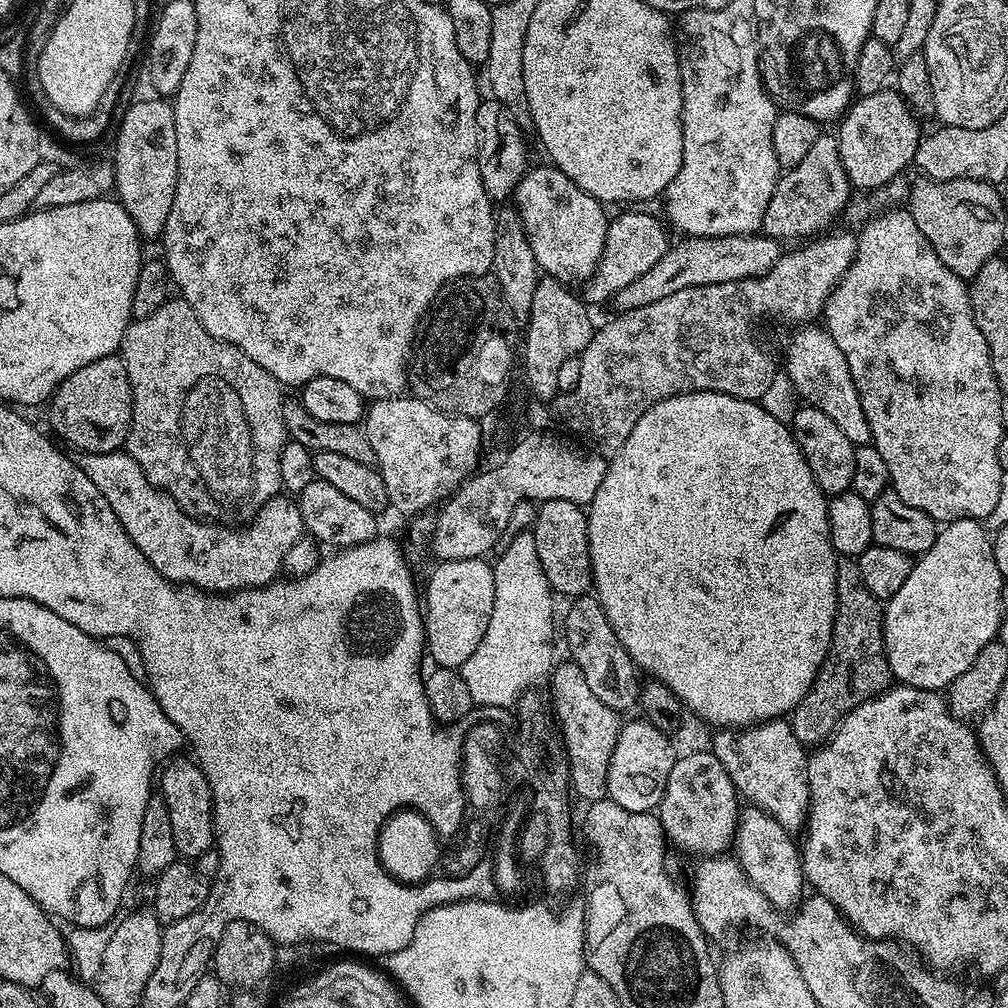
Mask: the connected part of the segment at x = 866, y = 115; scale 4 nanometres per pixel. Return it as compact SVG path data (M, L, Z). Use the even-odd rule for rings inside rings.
M888 86L869 96L860 96L845 111L839 121L838 150L853 189L880 188L915 161L916 147L922 139L915 118L913 109L909 108L903 96Z

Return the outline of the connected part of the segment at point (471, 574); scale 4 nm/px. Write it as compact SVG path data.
M466 558L465 560L440 560L437 568L433 570L432 577L428 580L428 604L426 600L426 615L424 616L424 631L426 633L426 652L430 657L432 655L432 664L441 668L459 669L474 654L478 647L478 642L482 642L482 634L486 634L486 626L490 626L490 614L494 610L494 574L493 565L484 558Z

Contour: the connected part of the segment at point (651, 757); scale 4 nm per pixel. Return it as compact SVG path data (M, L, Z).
M637 718L623 725L610 758L607 799L618 802L622 810L652 812L659 809L670 770L675 766L678 752L672 749L669 733L655 728L649 720Z

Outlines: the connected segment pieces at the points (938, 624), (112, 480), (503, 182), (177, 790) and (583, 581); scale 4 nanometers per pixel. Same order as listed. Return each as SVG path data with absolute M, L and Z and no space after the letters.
M954 520L945 523L937 531L934 546L930 546L930 550L923 552L915 563L913 563L910 570L910 578L906 578L906 582L902 582L902 586L898 589L898 594L894 594L887 600L884 609L884 653L888 659L888 665L893 677L900 684L909 684L912 688L947 689L949 684L953 684L976 661L980 651L987 644L993 643L999 637L1000 619L1006 615L1006 610L1002 606L1002 598L996 600L996 572L998 568L992 568L992 562L994 561L992 538L989 529L984 529L984 526L978 520Z
M127 451L81 452L75 457L80 469L98 486L110 502L126 534L146 554L150 566L174 584L187 584L203 592L227 594L244 588L261 588L277 577L288 551L305 535L299 503L277 494L260 507L247 526L221 526L205 522L184 511L176 499L167 496L146 478L142 466Z
M495 98L481 99L476 111L476 161L482 178L482 186L488 199L499 202L513 195L516 184L529 167L528 144L511 116L509 109Z
M169 759L163 765L162 771L158 776L158 794L166 802L166 810L170 810L170 826L174 826L174 846L177 853L185 861L195 861L196 857L206 854L216 843L216 830L212 827L212 791L204 777L204 771L200 769L199 763L195 759L172 760Z
M546 500L539 505L536 521L530 525L534 546L538 546L538 562L542 562L542 574L557 597L583 596L593 587L588 518L585 509L574 502Z

